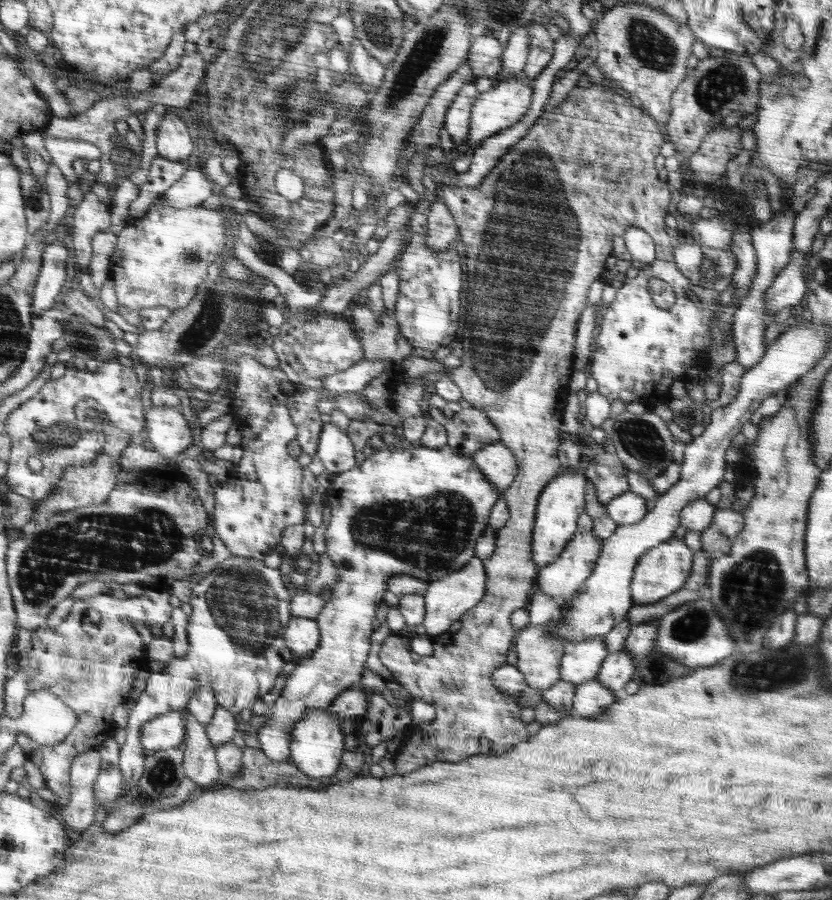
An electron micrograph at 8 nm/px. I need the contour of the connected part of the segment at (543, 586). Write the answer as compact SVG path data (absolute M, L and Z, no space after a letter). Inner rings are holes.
M591 530L577 532L558 555L558 560L537 574L535 590L540 589L553 599L578 594L595 568L603 542L604 539L594 536Z

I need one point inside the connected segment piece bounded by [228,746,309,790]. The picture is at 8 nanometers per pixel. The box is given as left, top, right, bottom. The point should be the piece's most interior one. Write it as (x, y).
(258, 772)

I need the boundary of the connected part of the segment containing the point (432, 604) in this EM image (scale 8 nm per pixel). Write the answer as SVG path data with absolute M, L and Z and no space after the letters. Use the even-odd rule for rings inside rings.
M474 556L457 572L443 577L441 580L428 583L428 590L423 596L426 614L423 618L424 622L422 622L424 630L426 630L426 636L430 638L446 637L450 625L461 620L462 616L470 611L470 608L474 608L480 603L486 591L486 580L484 561Z

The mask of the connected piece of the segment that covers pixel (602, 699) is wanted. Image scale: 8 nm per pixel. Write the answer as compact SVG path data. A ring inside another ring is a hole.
M597 677L584 681L575 688L571 716L584 719L600 717L622 695L608 690Z

